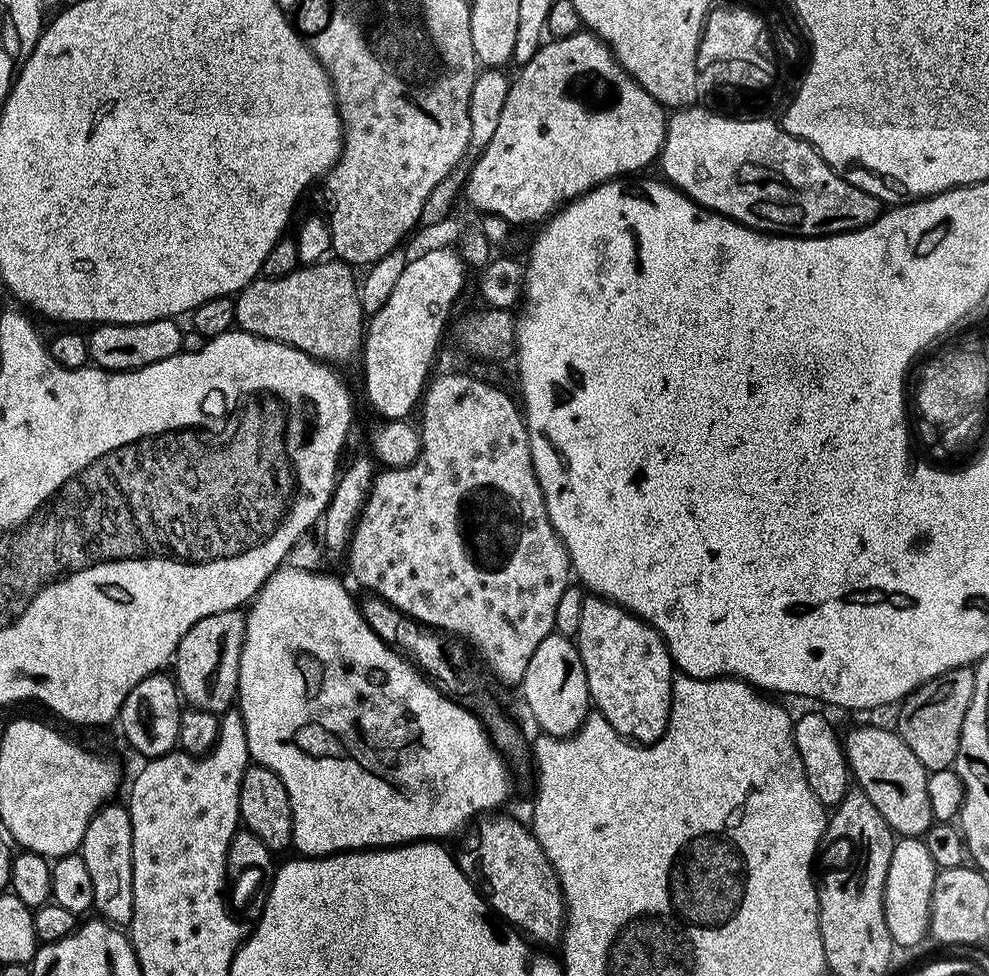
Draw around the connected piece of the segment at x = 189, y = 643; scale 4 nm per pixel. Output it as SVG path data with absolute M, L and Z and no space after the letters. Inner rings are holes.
M240 610L210 614L194 622L194 626L190 626L190 630L186 630L184 637L176 644L174 679L179 695L193 709L223 714L233 707L238 696L236 683L240 673L245 619L245 613Z

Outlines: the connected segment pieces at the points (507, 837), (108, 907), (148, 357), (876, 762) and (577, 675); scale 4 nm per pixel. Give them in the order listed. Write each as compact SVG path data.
M492 814L489 820L484 820L477 826L476 832L472 832L468 836L468 841L464 844L460 856L458 852L458 863L460 869L464 871L464 875L476 885L481 896L488 902L488 907L499 919L509 923L513 928L519 930L525 937L531 938L537 945L540 944L556 944L561 943L564 934L564 925L566 923L566 905L564 902L564 892L560 889L560 879L556 877L556 867L550 862L550 858L546 858L546 854L542 850L542 846L538 842L538 838L533 836L527 827L524 828L512 816L496 816L500 814Z
M109 803L100 808L82 838L78 851L86 862L86 871L90 873L90 882L94 882L95 911L110 924L131 925L134 914L134 870L132 869L132 827L128 809L123 803Z
M175 319L141 324L98 324L87 333L88 359L106 372L131 372L177 355L184 342L184 332Z
M856 728L842 740L844 756L855 787L863 792L874 810L904 838L920 838L934 824L930 794L927 793L929 772L914 758L914 750L902 742L900 733L888 728Z
M567 635L547 636L542 642L542 646L538 646L538 650L534 650L534 654L530 658L530 666L526 666L522 691L524 691L524 700L528 703L527 711L537 720L543 735L553 738L573 736L584 725L584 718L590 712L588 679L586 670L582 666L579 647Z

